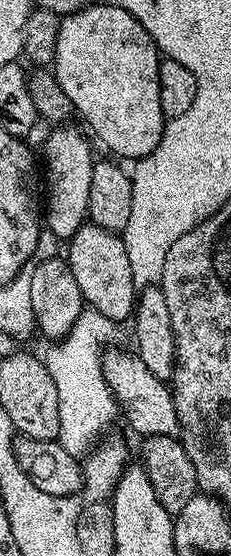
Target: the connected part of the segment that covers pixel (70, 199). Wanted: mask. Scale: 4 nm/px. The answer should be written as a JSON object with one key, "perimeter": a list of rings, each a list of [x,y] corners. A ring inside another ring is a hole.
{"perimeter":[[[55,126],[55,127],[52,127],[52,129],[51,129],[51,133],[50,133],[50,134],[49,134],[49,136],[48,136],[48,138],[47,138],[47,140],[46,140],[46,142],[44,142],[44,144],[43,144],[43,146],[42,146],[42,147],[41,147],[41,156],[42,156],[42,153],[43,153],[43,156],[44,156],[44,160],[43,160],[43,156],[42,156],[42,160],[41,160],[41,164],[42,164],[42,167],[43,167],[43,164],[44,164],[44,166],[45,166],[45,167],[47,167],[47,176],[46,176],[46,172],[45,172],[45,227],[47,227],[47,228],[48,228],[48,229],[49,229],[49,230],[51,230],[51,231],[52,231],[52,232],[53,232],[53,234],[55,234],[55,235],[56,235],[56,238],[57,238],[57,239],[58,239],[58,240],[59,240],[59,241],[60,241],[60,242],[67,242],[67,241],[70,241],[70,238],[71,238],[71,236],[72,236],[72,235],[73,235],[73,234],[77,234],[77,230],[78,230],[78,229],[79,229],[79,228],[80,228],[80,227],[81,227],[81,226],[82,226],[82,225],[83,225],[83,224],[86,224],[86,223],[88,223],[88,220],[89,220],[89,217],[88,217],[88,215],[87,215],[87,211],[88,211],[88,210],[89,210],[89,185],[90,185],[90,184],[91,184],[91,183],[92,183],[92,182],[93,182],[93,163],[91,163],[91,162],[87,162],[87,161],[90,161],[90,160],[91,160],[91,159],[92,159],[92,156],[91,156],[91,144],[92,144],[92,141],[91,141],[91,140],[90,140],[90,139],[88,139],[88,137],[87,137],[87,136],[86,136],[86,135],[84,135],[84,136],[85,136],[85,137],[83,137],[83,136],[82,136],[82,134],[81,134],[81,133],[79,133],[79,132],[78,132],[78,130],[77,130],[77,129],[75,129],[75,128],[71,128],[71,127],[72,127],[72,126]],[[55,160],[87,160],[87,161],[86,161],[86,162],[85,162],[85,164],[55,164]]]}

